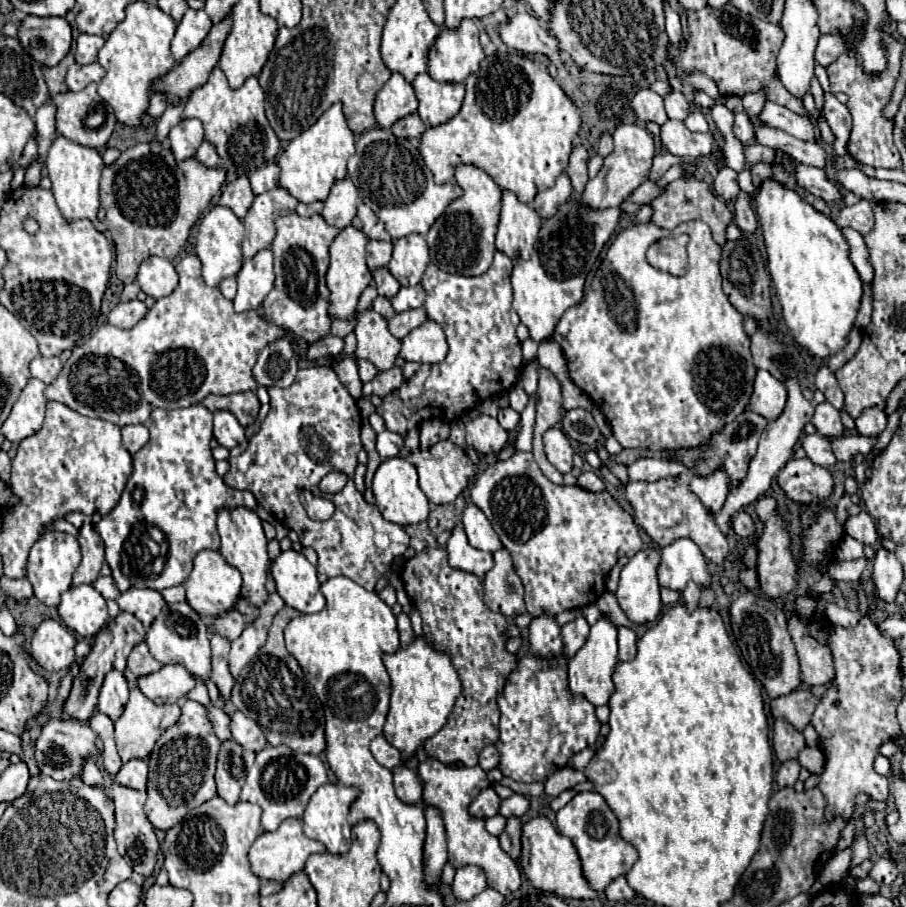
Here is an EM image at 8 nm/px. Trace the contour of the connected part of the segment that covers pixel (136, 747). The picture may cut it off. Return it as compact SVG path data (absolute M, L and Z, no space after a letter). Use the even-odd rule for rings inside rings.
M133 688L123 716L115 722L115 742L117 742L121 760L129 762L131 758L149 758L157 738L163 734L165 728L169 728L171 724L177 722L179 714L181 714L181 710L177 704L159 706L159 704L151 702L139 688Z

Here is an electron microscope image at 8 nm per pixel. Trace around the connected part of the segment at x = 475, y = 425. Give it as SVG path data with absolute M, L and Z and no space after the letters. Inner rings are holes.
M477 416L465 426L467 430L467 446L487 454L487 456L497 456L509 442L509 432L501 428L497 418L493 416Z

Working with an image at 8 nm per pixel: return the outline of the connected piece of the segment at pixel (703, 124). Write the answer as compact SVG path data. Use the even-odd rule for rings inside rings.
M693 112L693 114L685 120L685 126L687 126L687 130L691 130L691 132L707 132L707 130L709 130L707 120L705 120L705 116L703 116L701 112Z

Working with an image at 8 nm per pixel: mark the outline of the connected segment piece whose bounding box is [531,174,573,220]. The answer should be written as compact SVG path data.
M561 174L555 182L555 186L539 192L531 204L531 208L539 214L539 218L551 218L551 214L555 214L555 210L567 202L567 198L571 198L573 194L573 188L571 188L571 182L567 178L567 174Z

